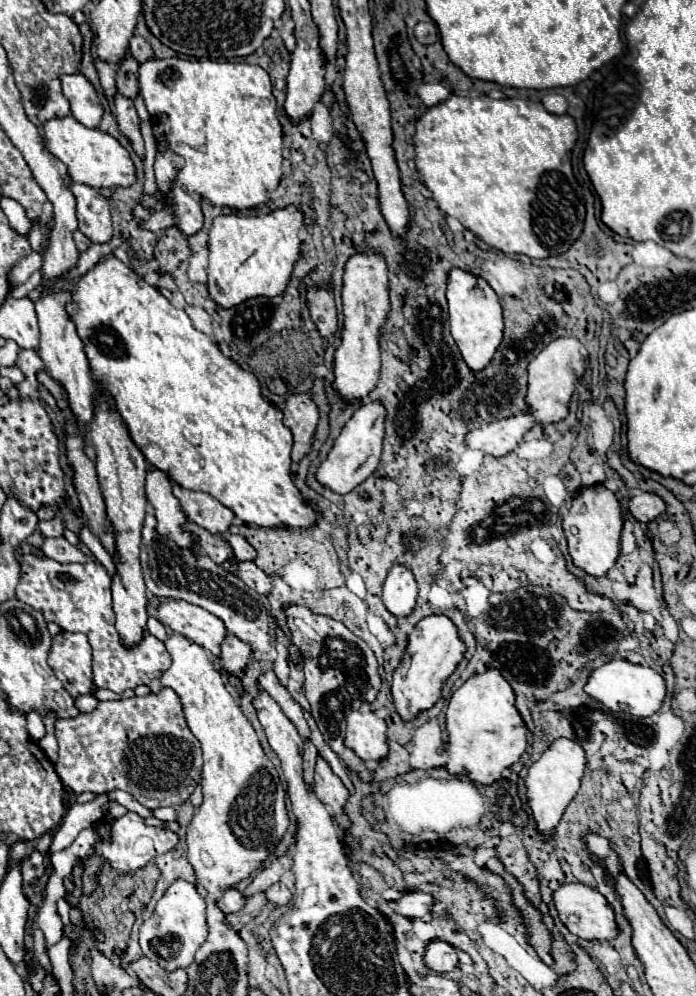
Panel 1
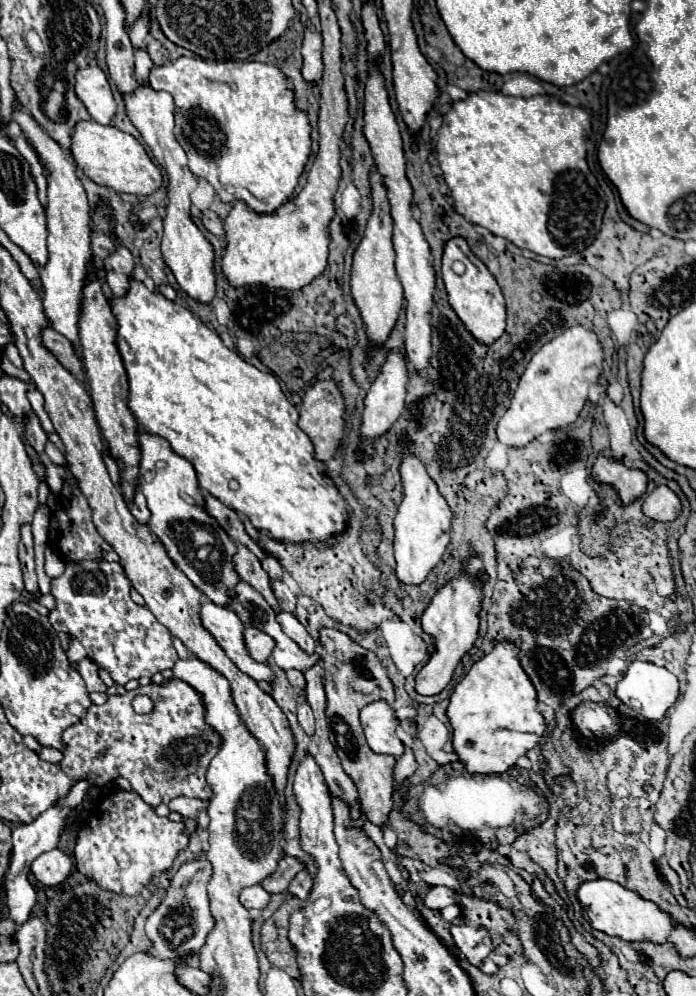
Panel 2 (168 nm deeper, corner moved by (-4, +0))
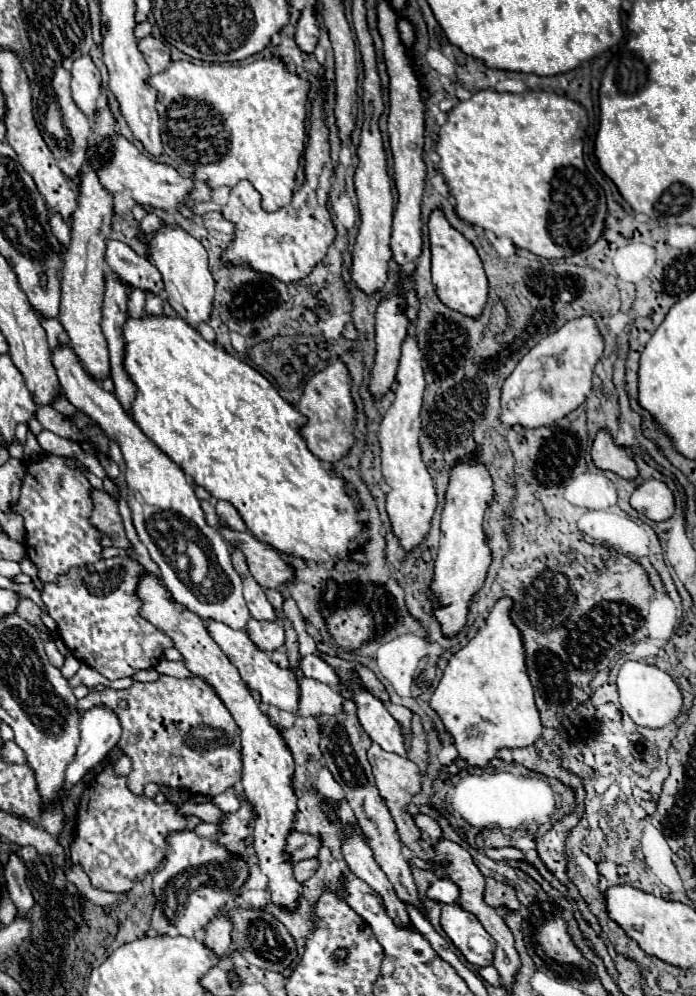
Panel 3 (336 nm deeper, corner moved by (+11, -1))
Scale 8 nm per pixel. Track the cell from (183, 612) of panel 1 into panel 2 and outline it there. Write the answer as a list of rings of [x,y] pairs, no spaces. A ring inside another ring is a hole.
[[[206,601],[202,605],[202,623],[214,635],[218,645],[226,651],[226,655],[236,663],[240,671],[250,675],[254,681],[274,683],[276,675],[268,663],[252,661],[246,645],[244,645],[244,623],[230,609],[212,605]]]

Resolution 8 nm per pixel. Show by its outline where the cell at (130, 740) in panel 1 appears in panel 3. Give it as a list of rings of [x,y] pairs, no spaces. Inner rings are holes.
[[[161,674],[155,682],[133,682],[127,690],[91,690],[85,698],[77,700],[79,714],[85,714],[93,706],[113,710],[121,722],[123,734],[117,748],[133,762],[133,770],[127,776],[127,786],[133,794],[141,796],[145,784],[155,782],[171,790],[185,788],[193,794],[215,798],[239,782],[239,730],[235,748],[235,720],[205,680],[197,676],[179,680]],[[123,698],[127,700],[127,708],[119,706]]]

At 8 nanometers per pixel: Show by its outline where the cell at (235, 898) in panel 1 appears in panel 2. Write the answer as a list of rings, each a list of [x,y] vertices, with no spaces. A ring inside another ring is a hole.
[[[252,885],[252,887],[246,887],[242,893],[240,893],[240,903],[246,907],[246,909],[264,909],[270,901],[270,893],[262,887],[262,885]]]

